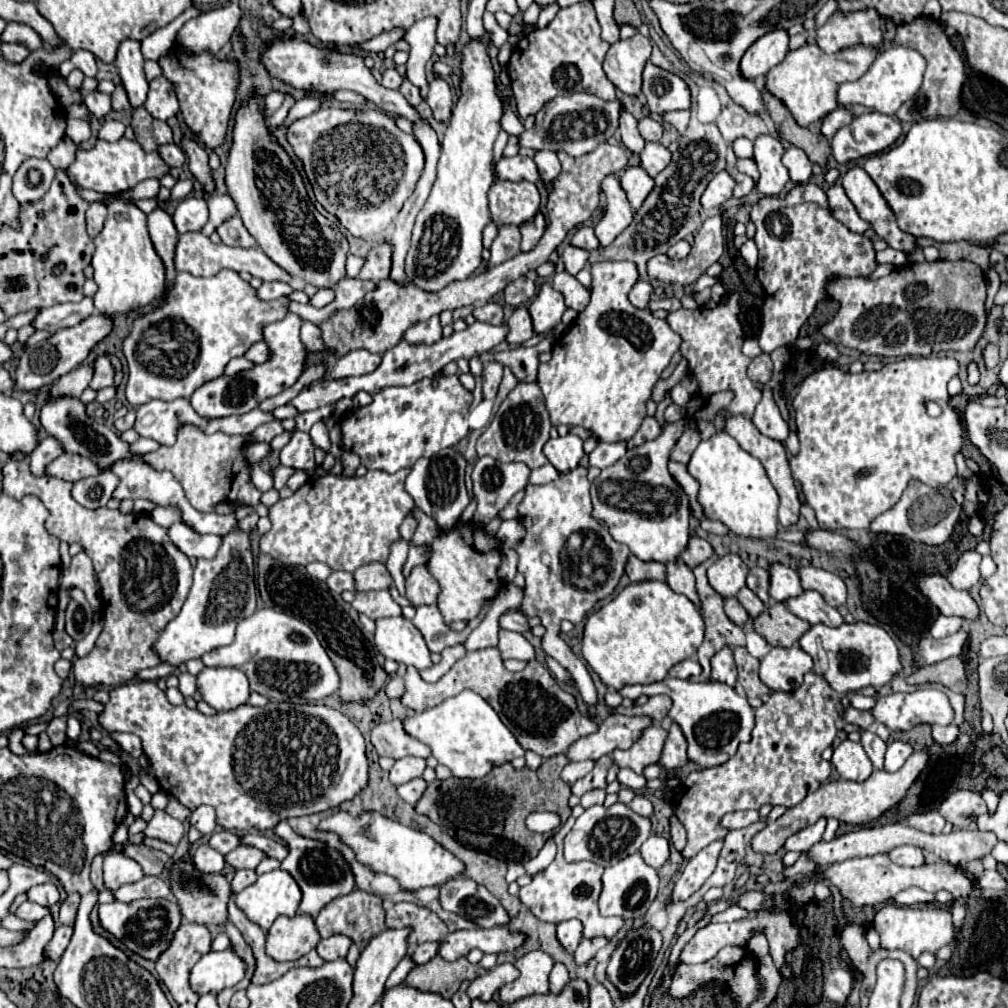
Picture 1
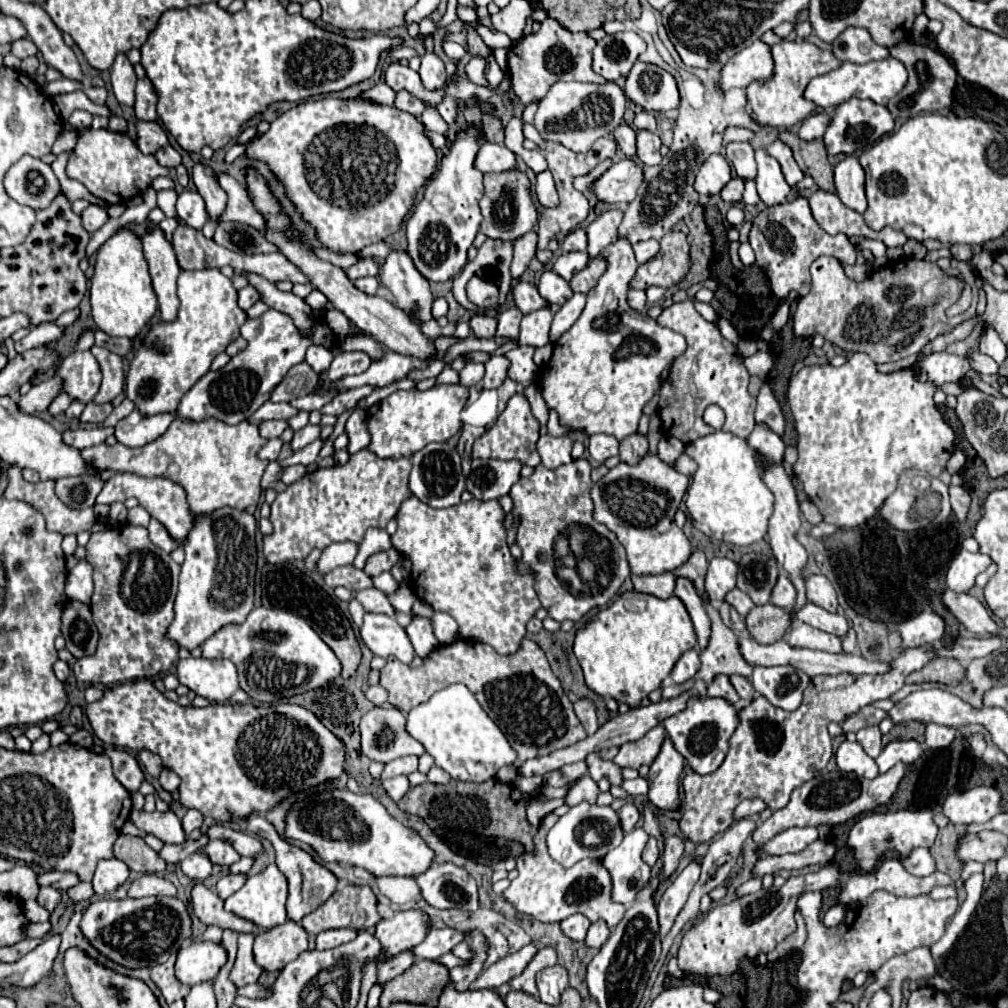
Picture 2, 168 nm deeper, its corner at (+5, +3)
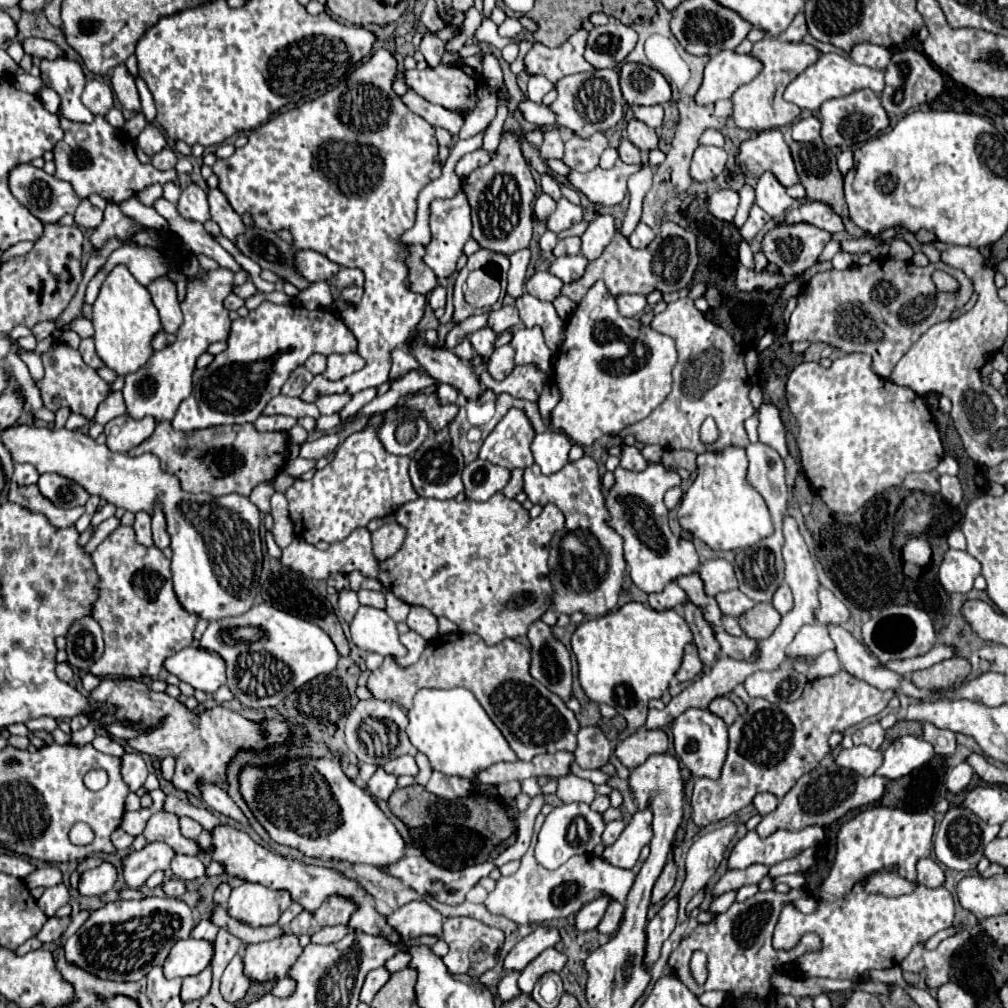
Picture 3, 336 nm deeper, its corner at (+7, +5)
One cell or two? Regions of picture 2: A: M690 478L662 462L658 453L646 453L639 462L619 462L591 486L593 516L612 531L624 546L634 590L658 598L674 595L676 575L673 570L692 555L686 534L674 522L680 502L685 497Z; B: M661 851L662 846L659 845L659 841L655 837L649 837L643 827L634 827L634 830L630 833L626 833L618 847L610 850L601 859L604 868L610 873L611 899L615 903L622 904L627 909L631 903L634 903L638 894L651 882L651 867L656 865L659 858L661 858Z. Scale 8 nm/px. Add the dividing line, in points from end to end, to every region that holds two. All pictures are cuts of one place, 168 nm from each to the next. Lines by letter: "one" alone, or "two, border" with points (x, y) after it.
A: two, border (672, 571), (651, 573), (631, 574)
B: two, border (649, 837), (642, 848), (640, 856), (651, 866)

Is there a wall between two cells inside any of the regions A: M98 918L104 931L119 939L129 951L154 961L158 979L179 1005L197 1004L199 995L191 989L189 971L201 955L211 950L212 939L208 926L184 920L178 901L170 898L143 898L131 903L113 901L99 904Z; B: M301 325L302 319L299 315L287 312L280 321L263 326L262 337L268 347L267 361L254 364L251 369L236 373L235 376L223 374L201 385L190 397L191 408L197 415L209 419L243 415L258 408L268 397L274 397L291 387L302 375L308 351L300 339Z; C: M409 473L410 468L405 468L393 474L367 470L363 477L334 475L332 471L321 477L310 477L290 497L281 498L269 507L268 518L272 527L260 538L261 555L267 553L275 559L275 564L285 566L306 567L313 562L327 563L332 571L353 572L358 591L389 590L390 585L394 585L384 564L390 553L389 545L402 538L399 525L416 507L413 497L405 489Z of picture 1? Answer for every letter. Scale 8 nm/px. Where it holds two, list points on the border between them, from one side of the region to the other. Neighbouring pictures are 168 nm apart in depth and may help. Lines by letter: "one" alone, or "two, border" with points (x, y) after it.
A: two, border (183, 919), (170, 941), (156, 962)
B: one
C: two, border (383, 563), (377, 561), (366, 562), (353, 572)

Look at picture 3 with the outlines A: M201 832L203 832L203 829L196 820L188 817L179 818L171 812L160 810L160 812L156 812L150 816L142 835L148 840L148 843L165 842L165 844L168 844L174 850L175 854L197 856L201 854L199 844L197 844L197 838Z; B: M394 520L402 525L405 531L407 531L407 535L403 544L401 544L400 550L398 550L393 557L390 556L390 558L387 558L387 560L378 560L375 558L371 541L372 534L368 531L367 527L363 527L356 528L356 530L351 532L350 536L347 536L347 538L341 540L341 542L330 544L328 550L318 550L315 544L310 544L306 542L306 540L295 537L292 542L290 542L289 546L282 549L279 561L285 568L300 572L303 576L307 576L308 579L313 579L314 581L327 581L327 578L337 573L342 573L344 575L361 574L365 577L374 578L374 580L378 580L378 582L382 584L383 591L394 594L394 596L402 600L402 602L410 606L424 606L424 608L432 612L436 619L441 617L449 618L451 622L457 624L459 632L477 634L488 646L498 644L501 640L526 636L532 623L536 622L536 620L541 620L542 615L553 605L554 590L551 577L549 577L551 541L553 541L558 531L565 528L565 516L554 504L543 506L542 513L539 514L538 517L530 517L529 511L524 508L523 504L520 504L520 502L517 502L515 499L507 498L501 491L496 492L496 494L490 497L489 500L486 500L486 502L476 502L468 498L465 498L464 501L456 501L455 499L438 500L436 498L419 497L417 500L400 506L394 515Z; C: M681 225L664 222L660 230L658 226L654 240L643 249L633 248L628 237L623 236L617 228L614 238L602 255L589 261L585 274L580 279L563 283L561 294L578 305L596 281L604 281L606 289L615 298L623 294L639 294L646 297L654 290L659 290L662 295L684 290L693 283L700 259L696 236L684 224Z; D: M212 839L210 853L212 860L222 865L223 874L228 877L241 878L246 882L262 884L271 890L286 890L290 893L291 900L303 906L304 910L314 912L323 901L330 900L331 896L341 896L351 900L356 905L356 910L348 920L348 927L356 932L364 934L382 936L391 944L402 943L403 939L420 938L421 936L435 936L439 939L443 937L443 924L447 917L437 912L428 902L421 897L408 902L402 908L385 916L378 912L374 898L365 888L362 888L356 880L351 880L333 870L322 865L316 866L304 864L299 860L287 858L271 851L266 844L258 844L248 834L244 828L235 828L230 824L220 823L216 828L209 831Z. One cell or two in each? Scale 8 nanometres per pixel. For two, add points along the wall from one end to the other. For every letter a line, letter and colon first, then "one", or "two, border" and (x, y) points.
A: two, border (179, 818), (179, 831), (185, 837), (196, 841)
B: one
C: one
D: two, border (387, 916), (387, 923), (403, 938)

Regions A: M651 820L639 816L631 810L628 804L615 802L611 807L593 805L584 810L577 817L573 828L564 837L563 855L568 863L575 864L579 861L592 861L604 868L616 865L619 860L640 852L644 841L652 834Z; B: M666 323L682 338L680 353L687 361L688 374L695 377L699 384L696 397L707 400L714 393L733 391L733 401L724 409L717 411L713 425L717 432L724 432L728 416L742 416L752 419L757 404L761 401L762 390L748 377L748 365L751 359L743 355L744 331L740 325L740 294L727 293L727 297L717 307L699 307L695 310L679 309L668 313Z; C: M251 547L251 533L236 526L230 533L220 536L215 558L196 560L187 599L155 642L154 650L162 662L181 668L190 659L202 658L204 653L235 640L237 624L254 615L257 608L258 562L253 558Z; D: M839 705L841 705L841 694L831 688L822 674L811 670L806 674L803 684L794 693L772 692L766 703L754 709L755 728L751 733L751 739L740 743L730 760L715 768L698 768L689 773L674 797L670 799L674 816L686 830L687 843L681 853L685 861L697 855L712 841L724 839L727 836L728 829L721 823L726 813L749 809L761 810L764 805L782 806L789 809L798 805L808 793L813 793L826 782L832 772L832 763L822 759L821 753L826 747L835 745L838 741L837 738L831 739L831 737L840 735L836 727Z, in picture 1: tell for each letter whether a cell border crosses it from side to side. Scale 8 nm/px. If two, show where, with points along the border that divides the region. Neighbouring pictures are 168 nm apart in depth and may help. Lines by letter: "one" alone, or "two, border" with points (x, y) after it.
A: one
B: one
C: one
D: one

